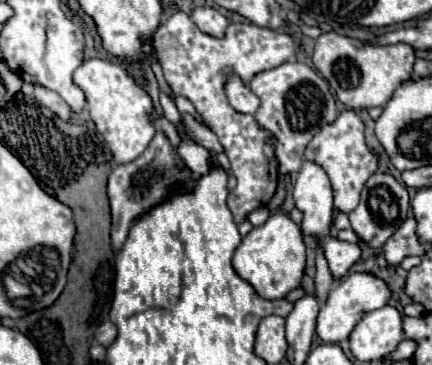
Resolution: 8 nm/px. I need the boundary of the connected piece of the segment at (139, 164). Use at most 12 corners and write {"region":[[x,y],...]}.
{"region":[[169,138],[109,176],[111,246],[173,194],[195,188]]}

